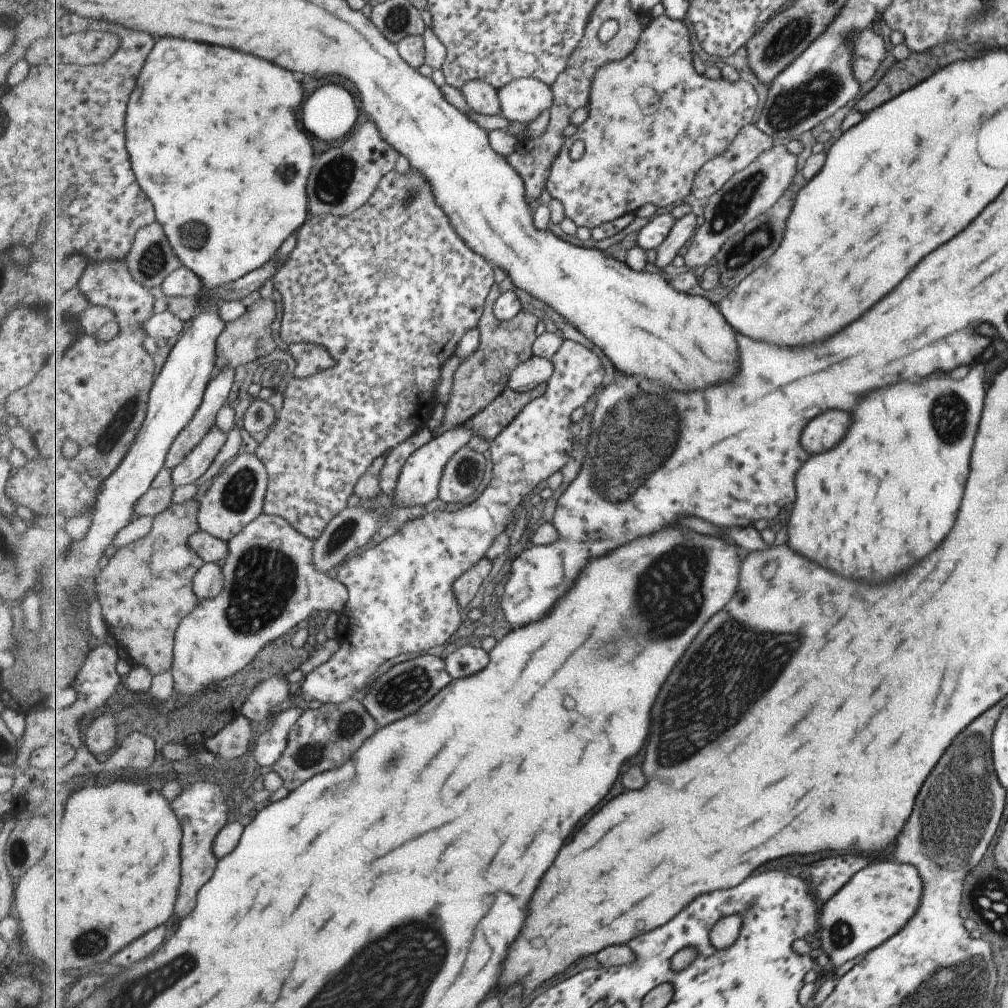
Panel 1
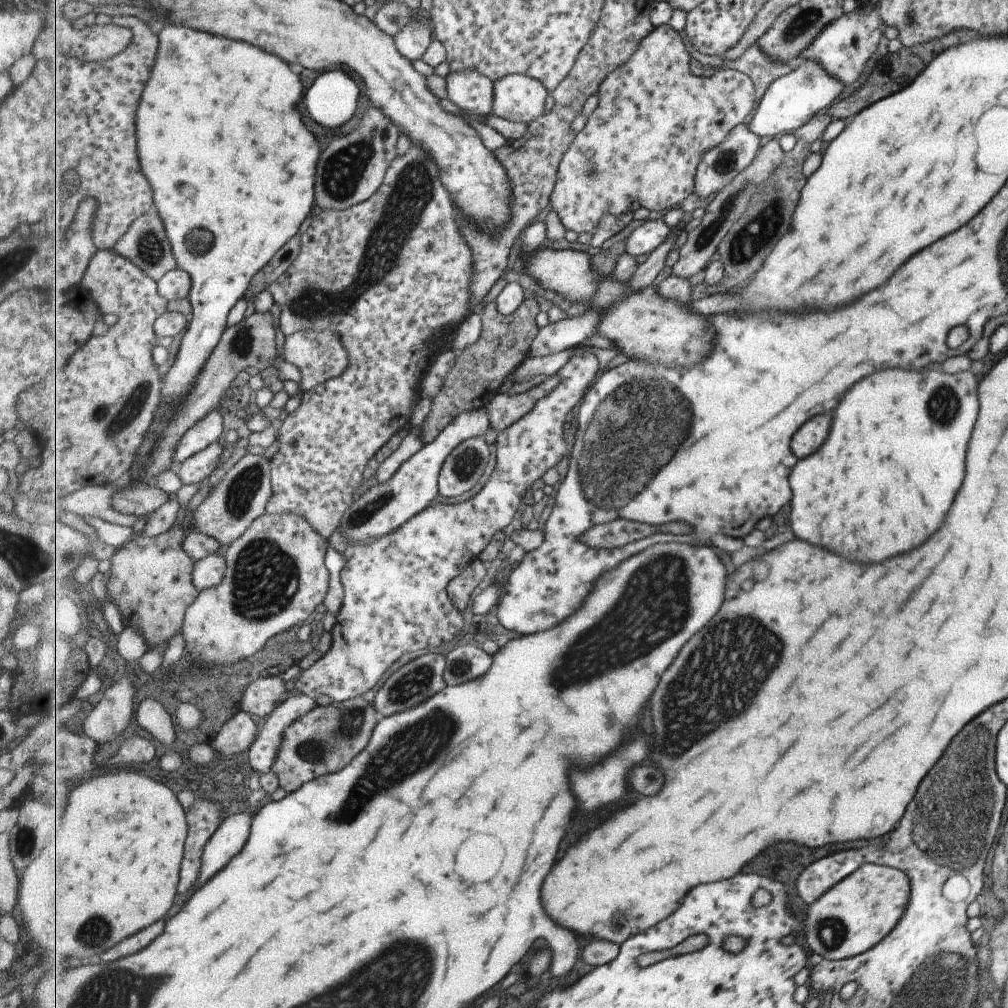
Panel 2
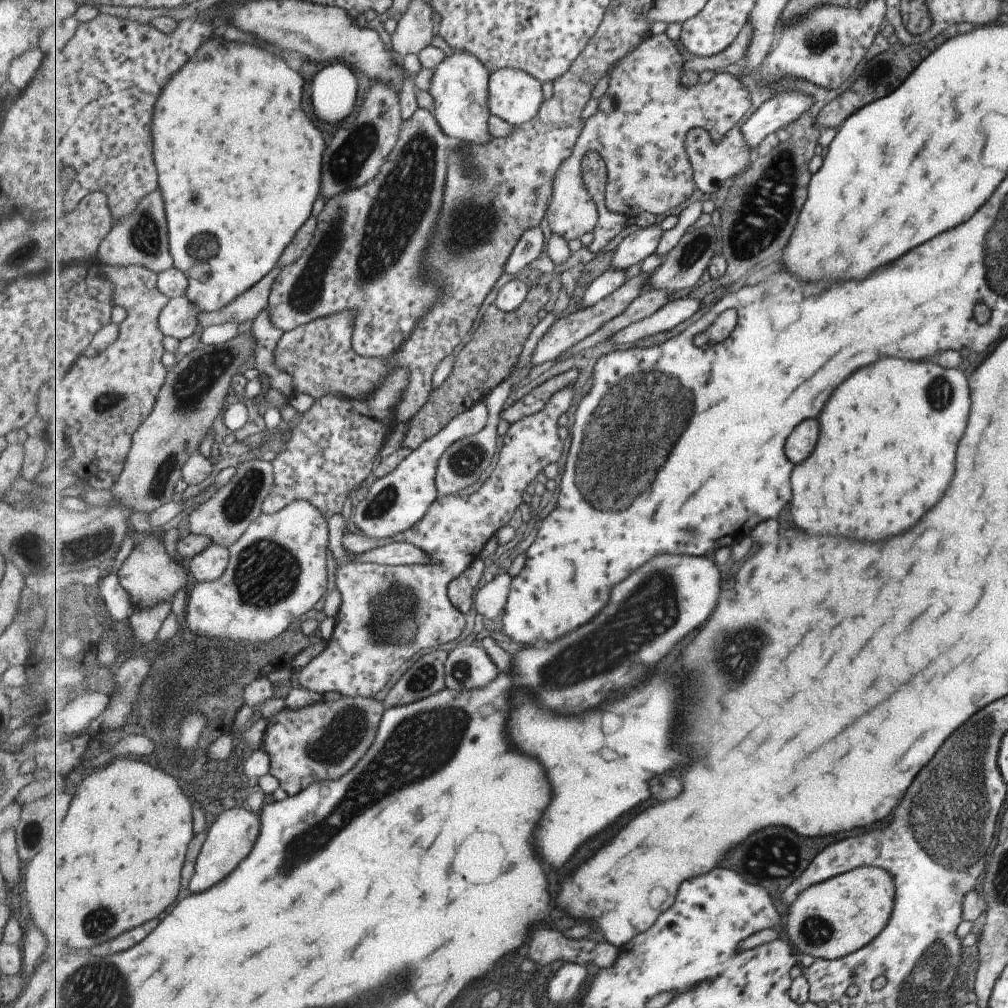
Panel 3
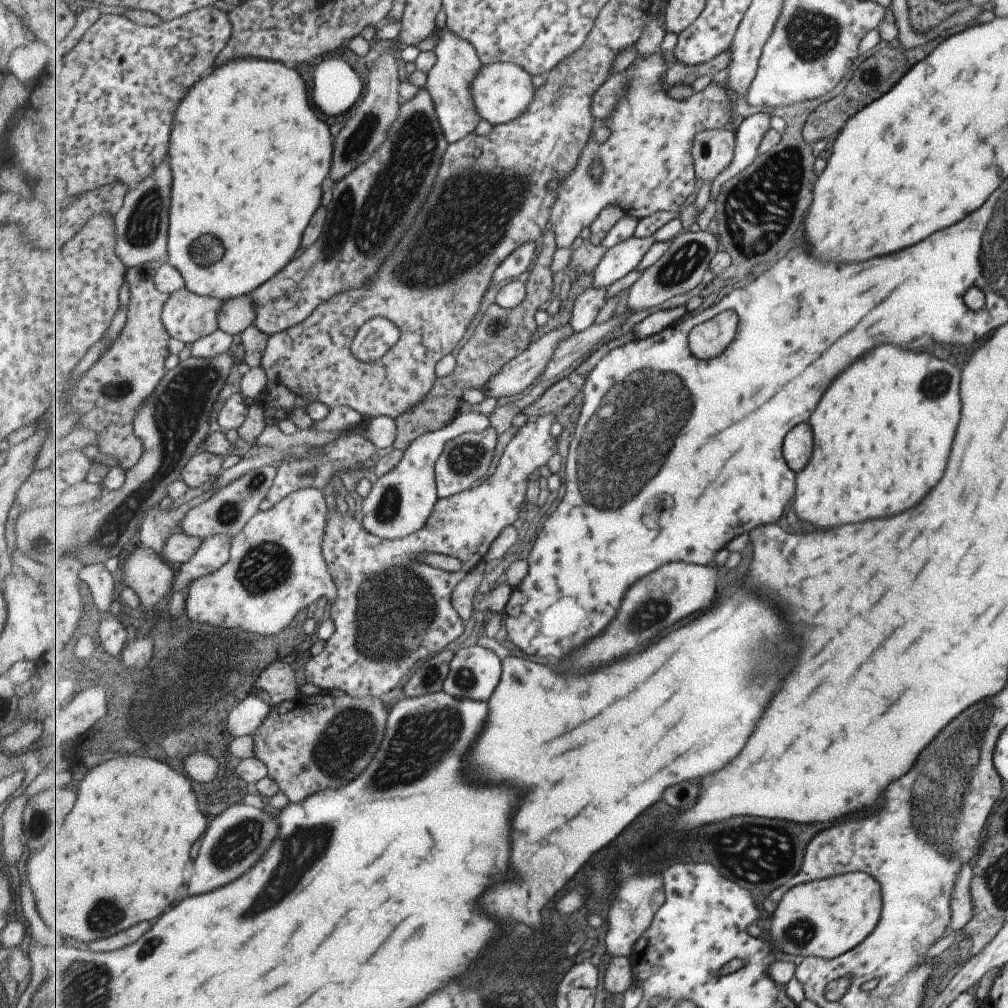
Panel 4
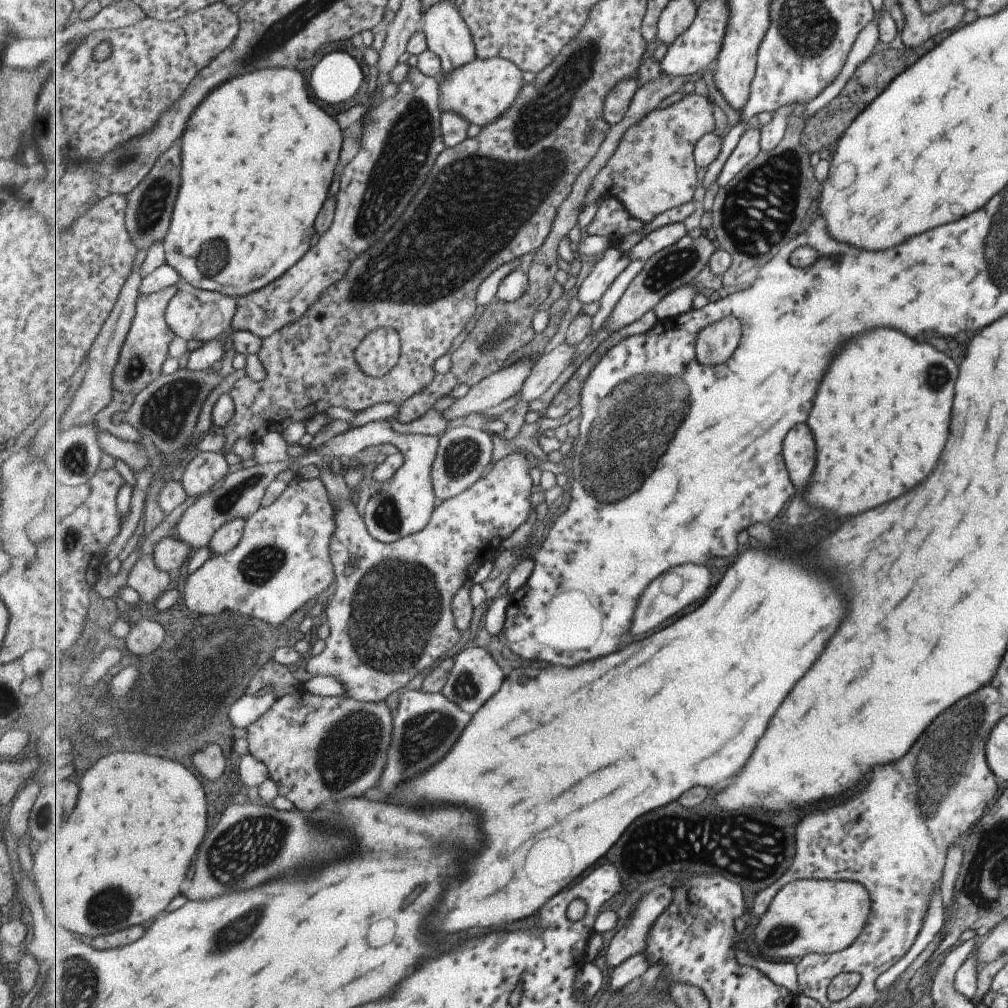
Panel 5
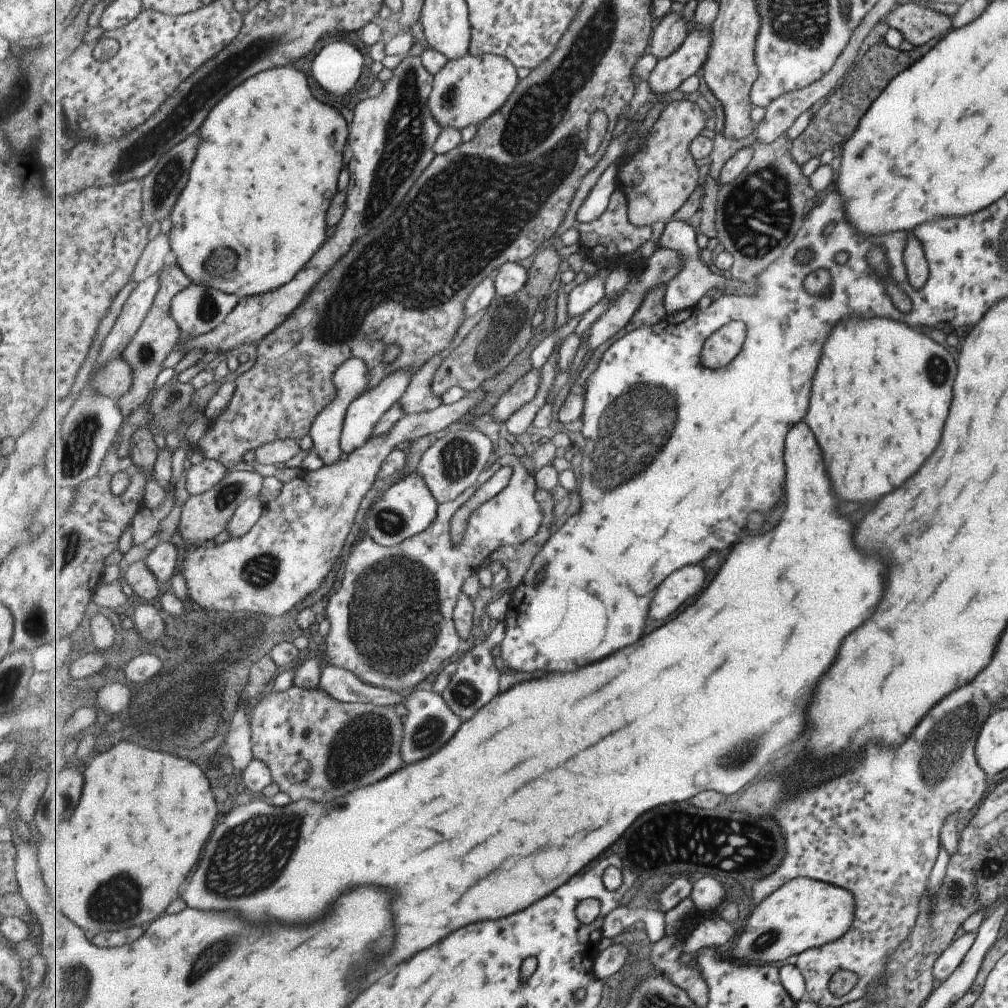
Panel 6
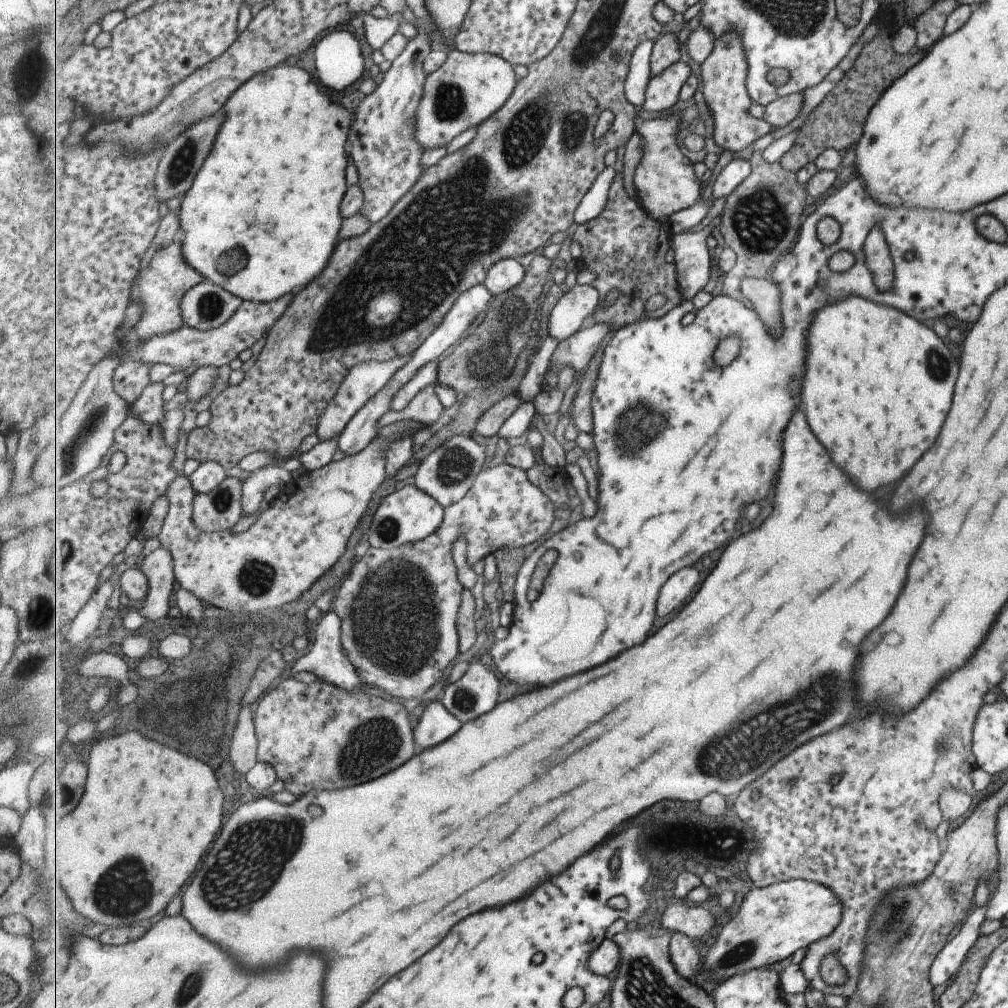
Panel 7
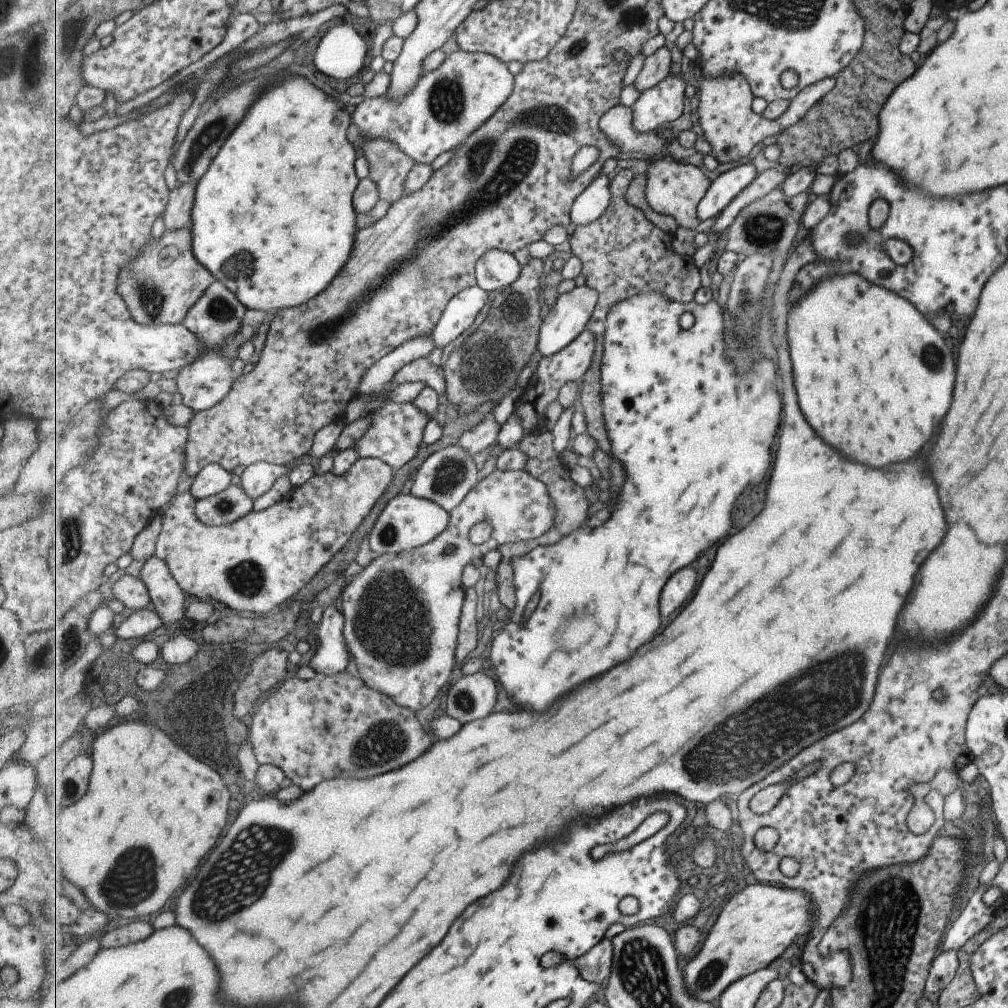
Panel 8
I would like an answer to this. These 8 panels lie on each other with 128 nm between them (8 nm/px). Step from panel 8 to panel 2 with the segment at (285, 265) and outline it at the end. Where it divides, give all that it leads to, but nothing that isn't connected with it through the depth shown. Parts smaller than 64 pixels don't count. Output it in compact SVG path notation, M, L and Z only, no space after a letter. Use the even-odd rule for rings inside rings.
M159 26L160 54L157 54L156 65L153 66L152 76L149 78L145 92L141 96L140 108L137 110L137 150L140 150L141 168L145 176L153 185L155 210L164 219L164 225L168 230L169 240L172 243L173 254L179 269L189 272L193 280L193 288L188 300L192 306L192 318L186 330L173 365L164 377L164 386L161 392L161 404L163 402L177 402L177 406L185 404L185 398L193 392L193 386L197 386L197 378L201 378L209 358L212 357L216 346L220 344L228 328L228 316L235 305L244 298L245 292L251 286L253 276L265 268L273 256L299 234L299 226L307 220L307 217L316 212L315 206L315 174L317 174L317 162L321 158L321 146L317 136L307 128L303 122L299 102L303 100L303 84L301 78L291 70L291 66L269 54L263 48L257 48L247 42L235 42L229 38L213 36L207 32L199 32L185 26Z

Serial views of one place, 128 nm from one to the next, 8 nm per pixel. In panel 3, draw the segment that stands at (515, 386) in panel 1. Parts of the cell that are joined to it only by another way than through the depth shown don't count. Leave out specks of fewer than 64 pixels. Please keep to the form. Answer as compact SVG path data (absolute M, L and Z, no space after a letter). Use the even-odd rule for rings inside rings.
M682 298L670 301L664 308L661 308L656 314L645 318L644 320L631 324L621 333L613 336L610 340L616 344L635 345L639 340L651 338L661 332L669 332L671 328L679 326L681 322L687 322L689 318L695 316L695 312L701 306L697 298Z

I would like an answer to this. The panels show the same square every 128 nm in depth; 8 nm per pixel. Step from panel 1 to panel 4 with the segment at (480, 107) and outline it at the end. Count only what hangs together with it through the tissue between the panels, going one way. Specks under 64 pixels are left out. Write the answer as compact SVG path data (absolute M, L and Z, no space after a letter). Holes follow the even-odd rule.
M447 26L437 32L440 37L433 52L438 62L428 74L428 81L424 88L432 95L445 138L449 143L457 143L471 135L477 128L479 120L482 120L476 112L472 83L476 81L477 74L483 69L484 64L476 48L467 39L454 34Z

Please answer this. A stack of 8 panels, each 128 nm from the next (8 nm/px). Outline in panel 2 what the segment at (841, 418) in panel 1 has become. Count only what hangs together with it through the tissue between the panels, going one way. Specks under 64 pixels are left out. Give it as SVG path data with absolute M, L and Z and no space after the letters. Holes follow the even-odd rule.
M821 414L821 416L809 420L797 432L797 438L793 438L793 454L797 454L799 460L811 456L825 440L827 428L829 428L829 414Z

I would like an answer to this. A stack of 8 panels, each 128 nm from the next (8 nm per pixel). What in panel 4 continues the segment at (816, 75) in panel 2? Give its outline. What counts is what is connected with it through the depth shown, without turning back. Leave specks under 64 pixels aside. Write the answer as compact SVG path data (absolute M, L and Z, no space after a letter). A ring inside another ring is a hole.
M755 114L743 120L736 134L736 152L730 166L711 182L711 200L719 197L722 187L731 178L736 178L743 170L752 166L760 156L764 137L771 129L771 118L767 114Z

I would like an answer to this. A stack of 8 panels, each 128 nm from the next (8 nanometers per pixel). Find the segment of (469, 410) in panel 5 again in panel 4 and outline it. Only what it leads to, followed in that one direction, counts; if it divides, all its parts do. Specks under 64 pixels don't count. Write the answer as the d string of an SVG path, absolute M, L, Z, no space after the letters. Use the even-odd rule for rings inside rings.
M569 324L539 338L527 351L507 363L495 376L491 376L491 380L482 389L485 395L499 400L509 396L515 398L517 394L525 392L545 371L562 341L574 334Z

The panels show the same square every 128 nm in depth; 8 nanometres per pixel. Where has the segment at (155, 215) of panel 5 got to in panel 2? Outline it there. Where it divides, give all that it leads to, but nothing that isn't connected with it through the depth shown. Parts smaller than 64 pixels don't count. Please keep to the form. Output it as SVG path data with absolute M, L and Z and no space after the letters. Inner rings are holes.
M155 208L149 214L145 214L144 217L133 222L132 228L121 238L121 242L117 242L117 246L113 248L113 251L136 263L138 267L141 267L141 270L145 271L145 274L156 281L163 278L169 271L178 268L176 255L173 254L172 243L169 240L164 219L161 218Z

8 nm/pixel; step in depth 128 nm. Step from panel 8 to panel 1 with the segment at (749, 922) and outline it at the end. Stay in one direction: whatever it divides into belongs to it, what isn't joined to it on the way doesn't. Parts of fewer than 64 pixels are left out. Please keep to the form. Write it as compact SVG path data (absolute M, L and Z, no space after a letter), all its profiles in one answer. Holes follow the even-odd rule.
M872 861L853 874L833 896L826 899L821 908L821 930L816 937L832 969L859 954L871 952L897 934L909 918L913 918L921 892L921 878L914 866L907 863Z

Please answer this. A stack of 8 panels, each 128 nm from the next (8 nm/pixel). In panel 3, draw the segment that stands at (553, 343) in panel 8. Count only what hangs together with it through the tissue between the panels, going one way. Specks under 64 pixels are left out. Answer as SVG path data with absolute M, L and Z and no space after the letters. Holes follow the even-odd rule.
M656 225L629 234L614 253L612 268L626 271L631 266L637 266L637 263L641 265L645 258L657 251L664 234L665 232Z

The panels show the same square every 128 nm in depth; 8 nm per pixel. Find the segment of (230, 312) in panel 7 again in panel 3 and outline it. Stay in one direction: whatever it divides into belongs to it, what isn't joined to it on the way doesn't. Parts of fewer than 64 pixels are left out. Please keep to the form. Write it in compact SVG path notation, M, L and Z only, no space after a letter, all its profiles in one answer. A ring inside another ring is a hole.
M187 296L173 298L165 306L160 315L160 328L164 336L174 337L175 339L185 340L195 334L199 328L199 316L205 311L194 304Z

